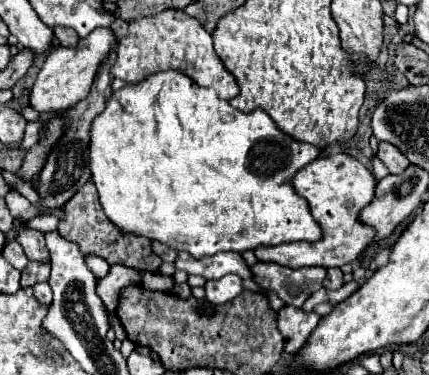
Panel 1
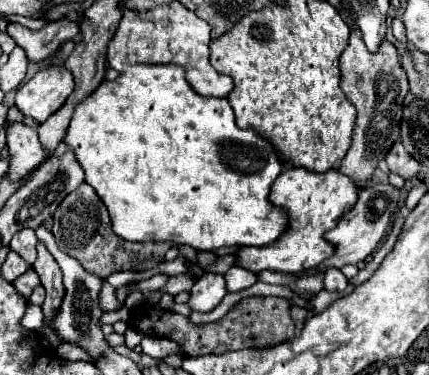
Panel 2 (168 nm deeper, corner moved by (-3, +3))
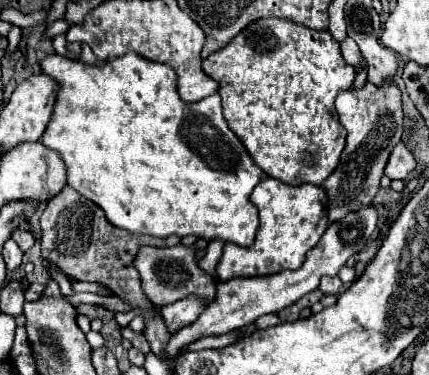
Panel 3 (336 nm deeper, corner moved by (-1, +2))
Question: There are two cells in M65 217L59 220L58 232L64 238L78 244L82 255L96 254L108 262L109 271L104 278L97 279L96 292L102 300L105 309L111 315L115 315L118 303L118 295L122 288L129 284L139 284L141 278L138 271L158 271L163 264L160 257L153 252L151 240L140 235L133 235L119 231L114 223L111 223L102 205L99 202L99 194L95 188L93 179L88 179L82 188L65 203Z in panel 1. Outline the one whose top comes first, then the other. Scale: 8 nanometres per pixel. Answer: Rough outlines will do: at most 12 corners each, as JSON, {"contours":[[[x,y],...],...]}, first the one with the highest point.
{"contours":[[[93,179],[65,203],[58,232],[108,265],[158,271],[151,240],[119,231]],[[113,264],[97,279],[96,292],[105,309],[115,315],[118,295],[129,284],[139,284],[138,271]]]}

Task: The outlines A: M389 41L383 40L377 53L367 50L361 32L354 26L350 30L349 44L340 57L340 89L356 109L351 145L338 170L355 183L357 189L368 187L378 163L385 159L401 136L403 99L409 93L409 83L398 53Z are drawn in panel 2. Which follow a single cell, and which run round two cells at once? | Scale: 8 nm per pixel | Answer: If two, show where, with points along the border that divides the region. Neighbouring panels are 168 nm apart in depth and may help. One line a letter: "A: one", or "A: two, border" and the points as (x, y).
A: one

